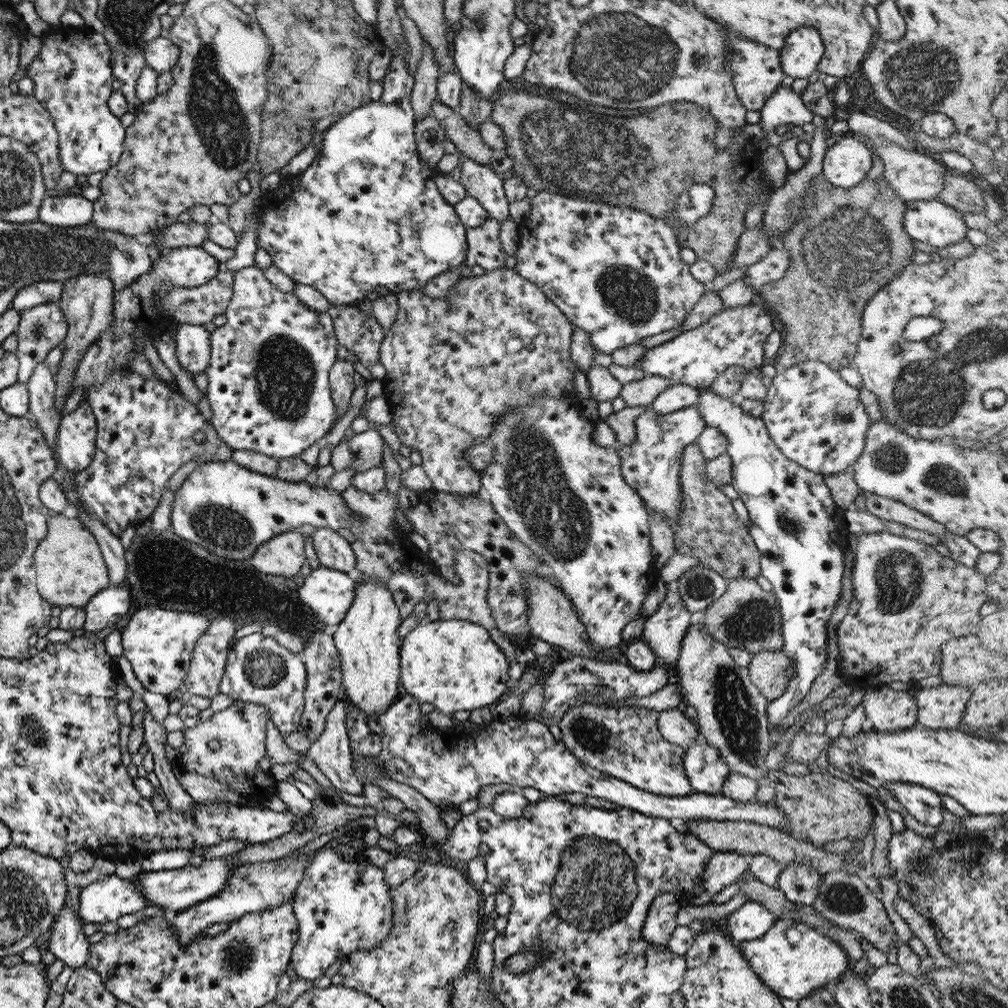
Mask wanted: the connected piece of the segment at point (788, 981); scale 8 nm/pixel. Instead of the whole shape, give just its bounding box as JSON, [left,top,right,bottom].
[737,919,849,1001]

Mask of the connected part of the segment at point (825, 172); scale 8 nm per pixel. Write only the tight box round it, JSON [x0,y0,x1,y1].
[821,135,872,189]

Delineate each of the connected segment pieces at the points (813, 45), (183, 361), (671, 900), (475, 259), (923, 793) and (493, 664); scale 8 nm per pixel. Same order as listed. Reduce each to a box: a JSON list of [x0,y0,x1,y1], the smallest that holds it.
[[778,26,824,78],[175,324,210,377],[641,892,681,948],[463,218,506,270],[889,783,941,828],[398,619,510,715]]

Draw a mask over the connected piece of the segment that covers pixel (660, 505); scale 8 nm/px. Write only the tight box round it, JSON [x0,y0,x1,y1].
[616,404,706,537]

